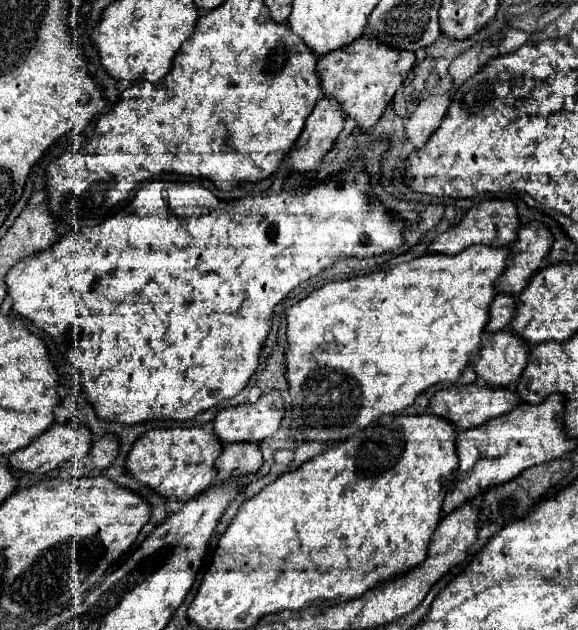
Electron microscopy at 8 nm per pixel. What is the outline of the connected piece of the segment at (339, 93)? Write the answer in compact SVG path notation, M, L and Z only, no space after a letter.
M363 35L357 41L353 41L353 45L347 45L345 49L337 49L321 57L315 69L321 81L323 97L337 101L343 113L355 119L357 129L361 133L367 133L379 121L385 107L391 103L395 91L407 79L407 73L413 69L413 65L415 65L413 53L399 53Z

